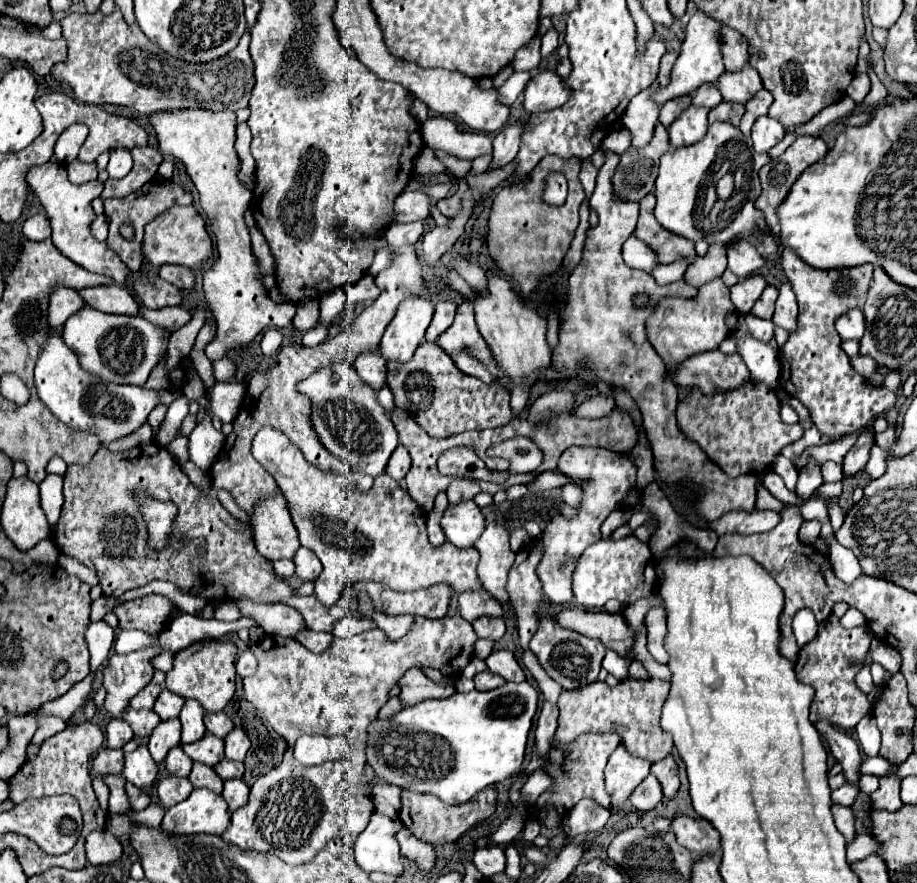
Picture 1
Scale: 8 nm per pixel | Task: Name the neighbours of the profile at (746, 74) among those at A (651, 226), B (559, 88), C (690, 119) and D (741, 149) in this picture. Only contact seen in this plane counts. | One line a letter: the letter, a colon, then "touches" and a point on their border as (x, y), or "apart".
A: apart
B: apart
C: apart
D: apart

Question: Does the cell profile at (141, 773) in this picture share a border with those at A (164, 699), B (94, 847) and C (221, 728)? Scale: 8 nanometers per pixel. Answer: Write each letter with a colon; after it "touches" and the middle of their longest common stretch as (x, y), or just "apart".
A: apart
B: apart
C: apart

